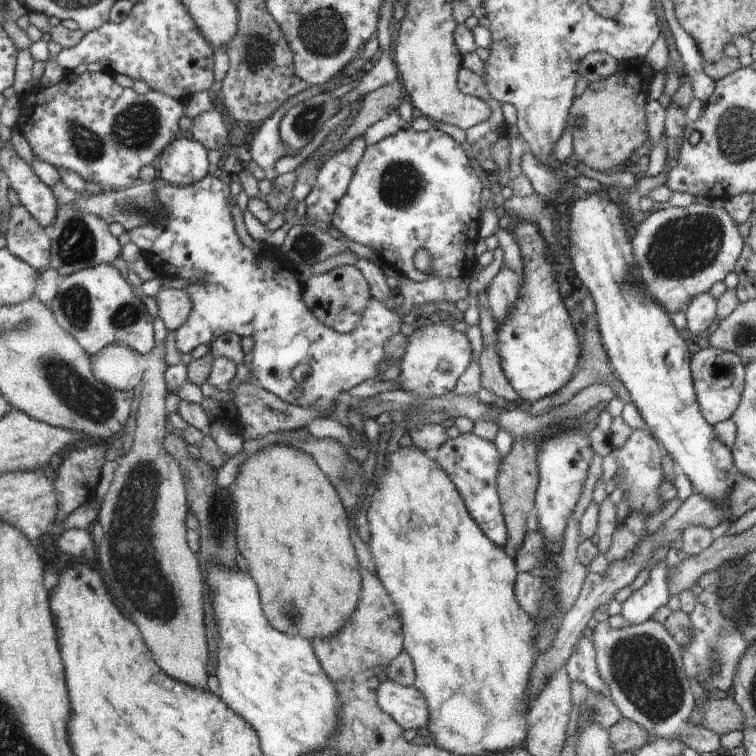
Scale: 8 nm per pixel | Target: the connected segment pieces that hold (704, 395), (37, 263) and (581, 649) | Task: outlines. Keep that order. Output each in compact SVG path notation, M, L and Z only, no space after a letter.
M708 346L691 356L690 371L694 382L694 391L704 420L710 426L716 426L732 418L741 402L745 384L745 361L732 352L722 351Z
M22 204L10 208L7 228L2 245L39 274L48 270L51 254L49 231Z
M580 636L578 644L574 646L574 652L570 654L566 664L566 672L572 682L585 684L594 694L608 691L606 682L598 672L593 641L585 636Z

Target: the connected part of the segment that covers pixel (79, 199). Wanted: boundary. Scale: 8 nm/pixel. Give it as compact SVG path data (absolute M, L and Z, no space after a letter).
M62 180L52 188L52 194L56 200L56 214L60 212L60 208L76 208L82 214L92 214L98 216L100 220L111 223L121 224L126 230L140 228L146 224L164 224L168 220L168 212L164 208L164 204L158 204L156 200L156 192L158 188L153 183L137 181L135 185L129 188L112 188L103 190L98 194L92 194L87 190L77 192L66 186Z

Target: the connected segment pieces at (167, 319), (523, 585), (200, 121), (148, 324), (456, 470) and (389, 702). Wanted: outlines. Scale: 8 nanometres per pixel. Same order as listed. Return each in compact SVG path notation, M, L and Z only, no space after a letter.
M161 289L155 298L158 302L158 315L168 330L176 331L188 320L192 312L192 300L188 290Z
M520 572L514 582L514 594L516 602L522 606L522 609L533 619L540 614L538 604L542 602L544 588L546 588L545 578L536 578L530 572Z
M215 109L202 112L199 116L192 118L190 132L193 140L202 144L207 151L220 150L232 141L231 132L228 132L221 115Z
M113 264L86 268L70 276L58 278L56 282L58 292L49 310L56 323L76 340L84 353L92 356L106 346L120 344L147 356L154 348L154 319L135 288L132 288L130 282L122 277Z
M473 433L460 435L458 438L444 442L442 447L433 453L432 458L456 486L468 514L478 528L491 542L503 548L508 536L498 495L501 456L493 442L483 440Z
M392 680L377 682L377 685L376 704L378 704L378 708L380 708L382 712L388 714L388 716L392 718L392 721L395 724L398 724L398 726L400 726L403 731L410 730L410 728L414 728L414 730L417 731L426 729L426 726L428 726L428 708L426 706L426 700L424 700L422 694L420 694L420 692L418 692L415 687L396 684L396 682L392 682Z

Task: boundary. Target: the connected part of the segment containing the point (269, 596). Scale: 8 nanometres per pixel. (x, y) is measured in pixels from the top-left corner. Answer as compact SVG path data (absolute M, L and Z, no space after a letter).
M274 444L262 448L257 454L246 458L246 461L239 466L238 476L230 486L233 488L232 500L236 504L236 545L238 552L246 558L246 562L250 564L250 577L254 578L254 582L260 588L260 599L263 614L266 616L268 623L279 632L290 636L300 636L312 641L315 638L330 638L340 632L340 628L344 628L344 624L348 620L352 620L352 614L356 612L358 600L360 600L360 592L362 588L362 578L358 576L358 558L354 554L354 546L350 540L350 526L348 526L348 518L346 518L346 510L342 506L337 490L324 476L322 470L316 465L312 456L292 448L292 446L284 446L283 444Z

